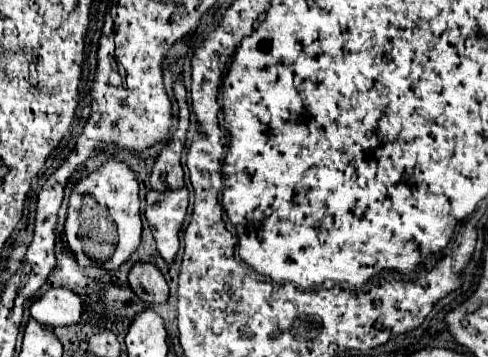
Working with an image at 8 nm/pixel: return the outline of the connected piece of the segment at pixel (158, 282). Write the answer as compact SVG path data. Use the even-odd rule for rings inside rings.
M136 262L128 274L130 288L138 298L150 304L160 304L168 300L168 284L162 272L150 262Z

